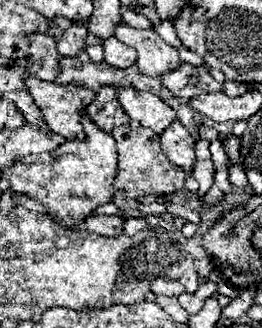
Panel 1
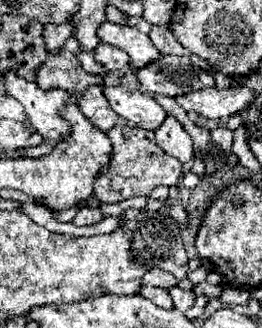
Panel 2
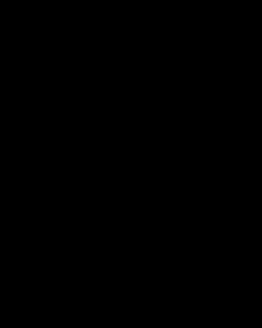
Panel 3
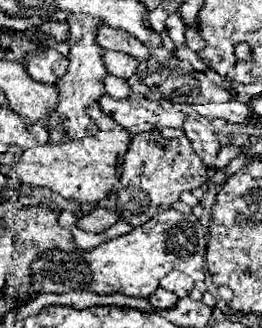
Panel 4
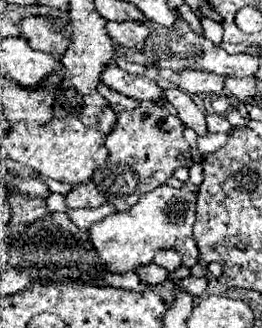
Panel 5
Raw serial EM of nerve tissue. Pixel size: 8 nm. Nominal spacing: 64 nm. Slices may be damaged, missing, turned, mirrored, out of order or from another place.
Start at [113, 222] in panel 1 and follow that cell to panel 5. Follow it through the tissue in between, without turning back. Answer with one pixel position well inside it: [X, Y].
[85, 195]

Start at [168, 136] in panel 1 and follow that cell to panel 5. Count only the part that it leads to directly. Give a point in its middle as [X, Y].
[191, 116]

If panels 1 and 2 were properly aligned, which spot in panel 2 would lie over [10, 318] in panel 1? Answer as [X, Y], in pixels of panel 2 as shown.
[2, 319]

